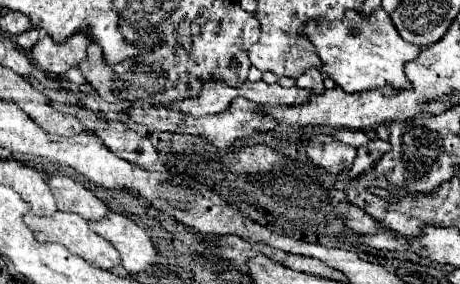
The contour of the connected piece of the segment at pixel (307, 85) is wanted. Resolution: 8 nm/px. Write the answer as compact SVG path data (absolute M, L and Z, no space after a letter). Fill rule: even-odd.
M311 67L311 69L305 69L303 75L297 77L297 87L303 87L303 89L311 89L313 93L323 93L323 75L319 69Z

